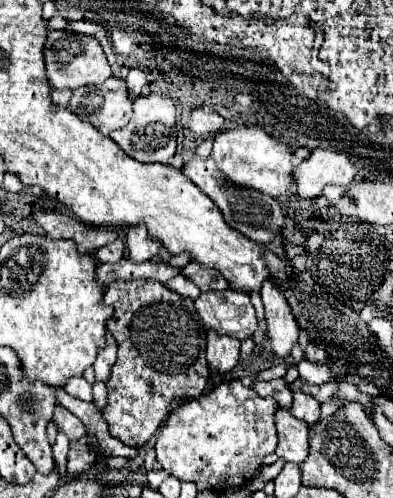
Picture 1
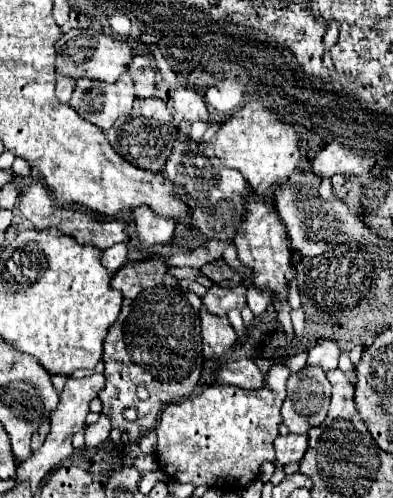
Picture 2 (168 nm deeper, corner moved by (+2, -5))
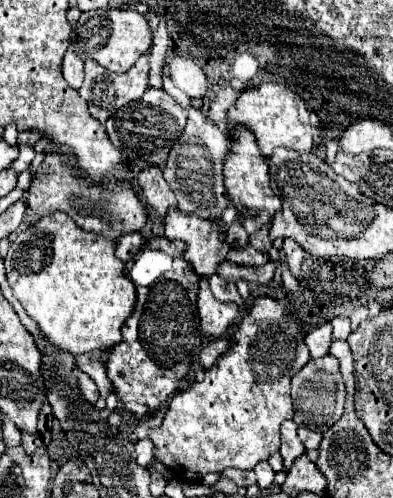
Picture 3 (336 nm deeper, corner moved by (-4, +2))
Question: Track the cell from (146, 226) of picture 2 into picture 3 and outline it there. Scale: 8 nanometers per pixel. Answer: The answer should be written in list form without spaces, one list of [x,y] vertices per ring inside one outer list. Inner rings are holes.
[[[150,164],[146,170],[142,170],[138,174],[138,186],[140,186],[140,194],[144,198],[144,202],[158,214],[158,216],[166,216],[170,206],[176,206],[176,196],[172,192],[172,188],[168,186],[168,182],[162,176],[160,166]]]

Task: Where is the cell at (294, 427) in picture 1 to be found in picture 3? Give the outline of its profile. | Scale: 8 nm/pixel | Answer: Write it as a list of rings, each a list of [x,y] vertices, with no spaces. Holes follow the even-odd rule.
[[[304,426],[298,428],[298,436],[300,436],[300,440],[302,440],[302,444],[304,444],[306,450],[318,448],[318,446],[320,446],[320,440],[322,440],[322,434],[320,434],[320,432],[308,430],[308,428],[304,428]]]

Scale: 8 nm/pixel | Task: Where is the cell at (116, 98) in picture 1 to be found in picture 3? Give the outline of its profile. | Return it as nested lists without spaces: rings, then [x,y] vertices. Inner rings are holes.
[[[142,54],[136,64],[124,72],[124,74],[116,74],[116,72],[110,72],[106,68],[102,68],[96,60],[86,60],[84,62],[84,70],[86,70],[86,78],[84,78],[84,84],[80,88],[80,96],[86,100],[88,104],[88,110],[90,114],[98,120],[98,122],[106,122],[118,108],[122,108],[124,104],[132,102],[132,100],[138,100],[142,98],[142,94],[146,92],[148,88],[148,72],[150,72],[150,58],[148,54]]]

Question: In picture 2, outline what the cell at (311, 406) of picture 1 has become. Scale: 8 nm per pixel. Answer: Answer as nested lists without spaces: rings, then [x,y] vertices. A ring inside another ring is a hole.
[[[304,367],[300,373],[290,375],[286,397],[298,413],[316,415],[326,411],[330,403],[330,381],[320,367]]]

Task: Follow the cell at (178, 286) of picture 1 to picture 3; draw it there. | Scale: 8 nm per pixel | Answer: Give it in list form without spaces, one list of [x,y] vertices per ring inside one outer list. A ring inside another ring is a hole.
[[[170,208],[166,218],[164,218],[164,228],[166,228],[166,238],[168,240],[182,240],[186,242],[186,260],[190,260],[190,264],[194,266],[198,276],[212,276],[218,268],[220,262],[226,260],[226,254],[230,250],[230,244],[226,244],[226,240],[222,240],[222,224],[220,220],[208,220],[208,218],[200,218],[196,214],[186,214],[180,208]]]

